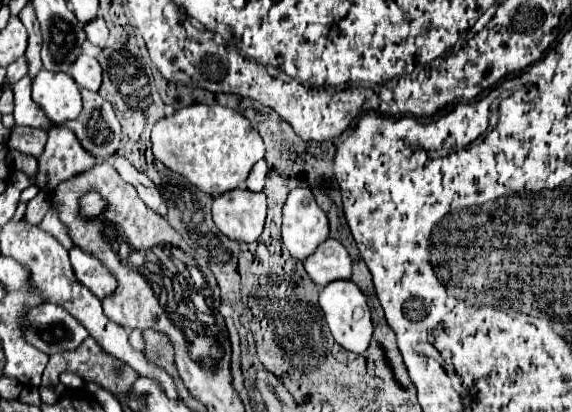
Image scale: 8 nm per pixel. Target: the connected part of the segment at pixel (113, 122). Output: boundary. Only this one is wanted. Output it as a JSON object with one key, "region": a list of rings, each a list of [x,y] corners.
{"region":[[[80,89],[82,93],[82,111],[76,119],[64,123],[76,133],[80,143],[96,155],[98,161],[116,153],[120,143],[120,123],[114,115],[112,105],[102,99],[98,93]]]}

